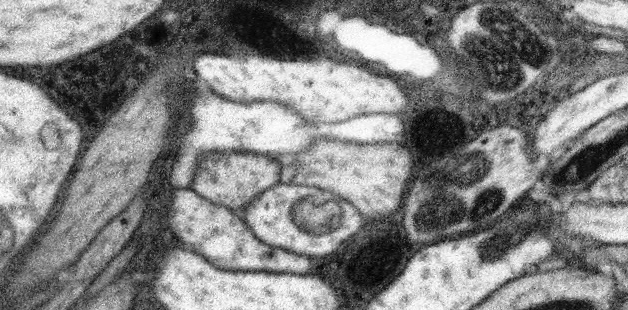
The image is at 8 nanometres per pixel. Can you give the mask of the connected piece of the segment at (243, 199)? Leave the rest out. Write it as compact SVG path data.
M234 151L214 157L204 155L194 169L194 179L189 188L210 203L239 212L254 199L254 195L260 195L276 183L280 183L280 164L276 160L252 151Z

